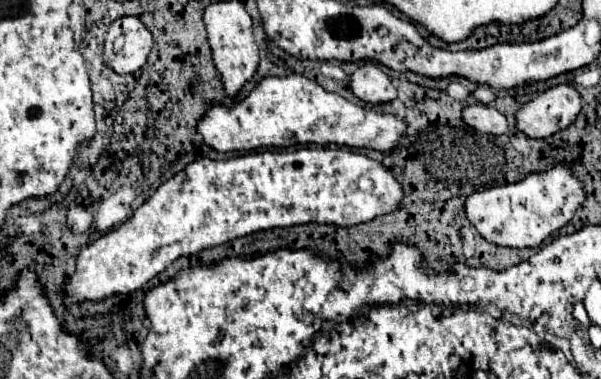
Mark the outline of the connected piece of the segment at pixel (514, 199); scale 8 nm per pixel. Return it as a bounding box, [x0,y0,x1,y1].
[465,163,585,248]

